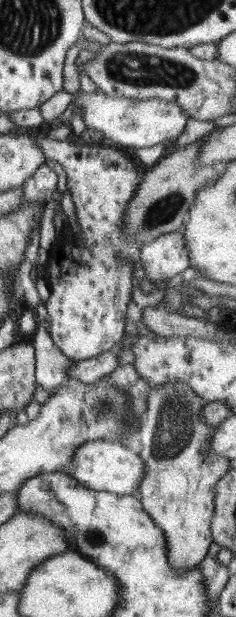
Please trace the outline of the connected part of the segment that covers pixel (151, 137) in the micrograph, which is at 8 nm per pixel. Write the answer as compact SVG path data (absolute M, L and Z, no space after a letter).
M99 90L97 93L81 93L73 99L71 107L75 106L83 118L86 128L99 130L105 136L105 142L133 146L133 148L147 148L154 144L171 146L177 137L185 131L185 123L189 114L183 112L175 102L161 99L130 99L105 95Z

